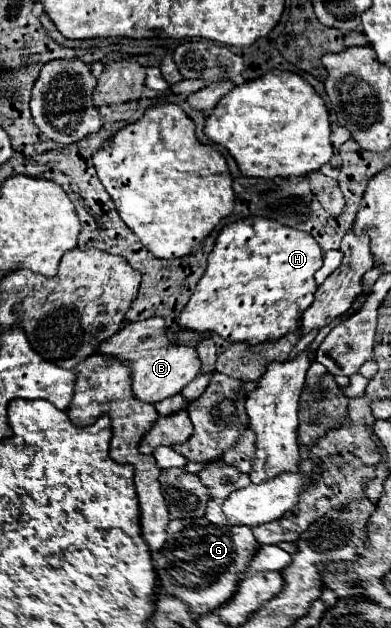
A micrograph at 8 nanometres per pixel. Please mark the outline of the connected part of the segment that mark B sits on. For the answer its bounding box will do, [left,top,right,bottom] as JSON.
[97,320,201,404]

